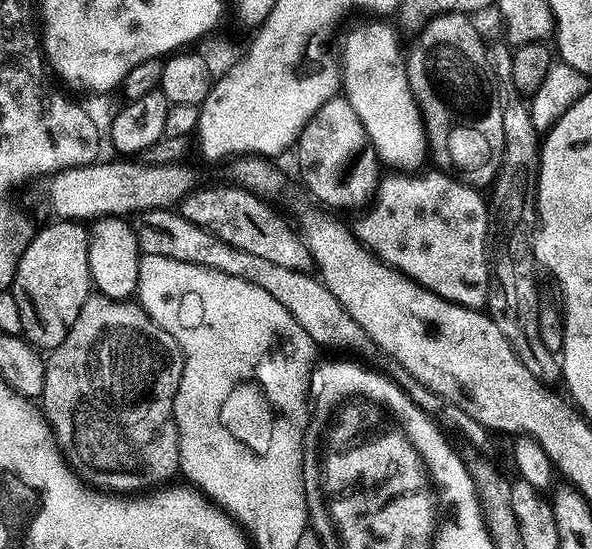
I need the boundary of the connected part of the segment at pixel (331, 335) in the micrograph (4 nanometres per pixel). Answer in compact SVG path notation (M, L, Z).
M151 209L140 213L136 220L133 229L138 238L140 251L144 255L167 257L173 261L205 266L221 270L221 274L230 274L253 282L272 294L281 306L285 306L318 347L349 348L363 354L376 353L375 343L365 334L365 330L353 321L352 315L312 273L274 265L273 262L269 262L269 258L260 258L257 254L245 254L243 250L237 250L215 235L209 234L204 228L193 225L178 211L172 209Z

